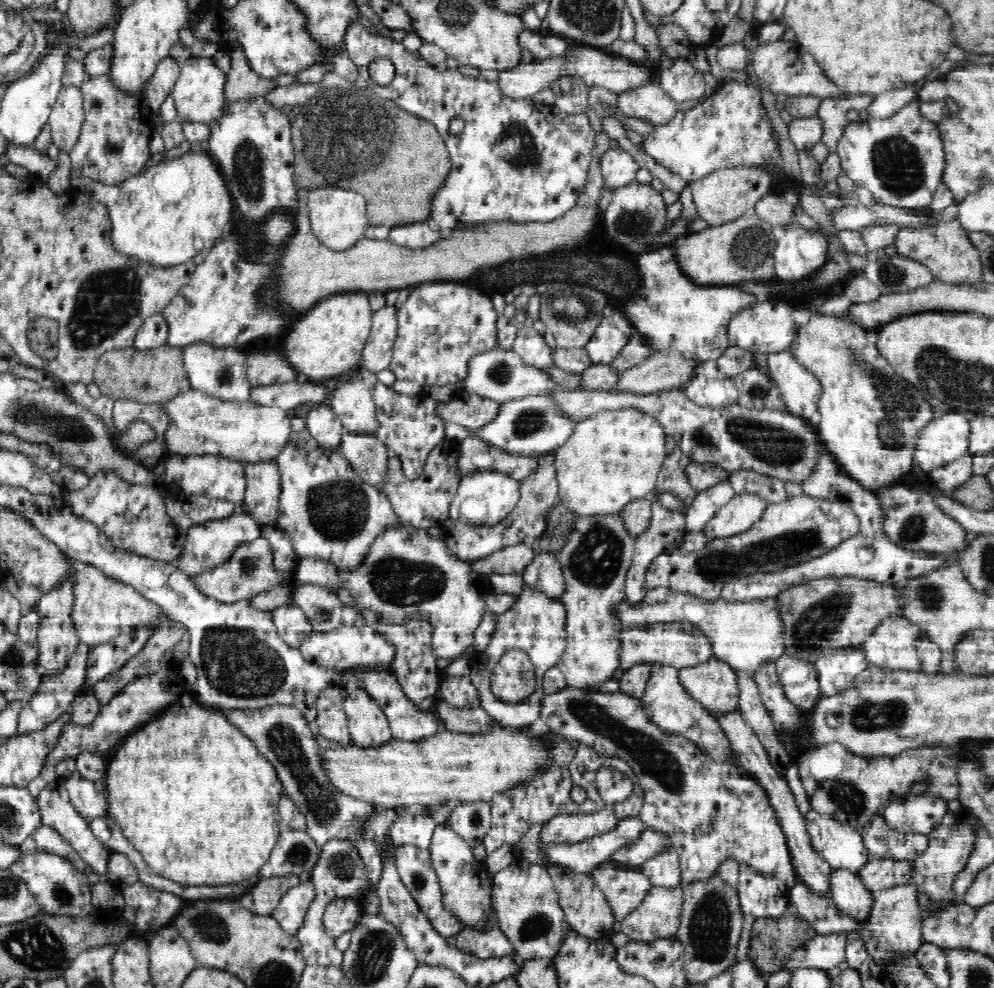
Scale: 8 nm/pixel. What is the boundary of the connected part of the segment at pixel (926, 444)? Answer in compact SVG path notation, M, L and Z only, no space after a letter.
M943 413L936 415L920 432L914 450L914 461L922 471L929 474L933 469L944 467L962 457L970 456L970 417L962 413Z

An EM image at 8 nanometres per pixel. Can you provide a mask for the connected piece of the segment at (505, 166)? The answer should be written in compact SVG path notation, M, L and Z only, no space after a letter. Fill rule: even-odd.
M360 25L352 26L348 31L347 37L344 38L344 41L346 41L346 47L348 48L348 53L350 53L350 58L354 61L356 68L359 69L360 78L363 78L368 82L369 89L371 89L378 97L392 101L410 114L416 115L417 117L435 124L440 136L443 137L448 152L450 152L451 172L448 174L446 182L442 184L442 188L438 190L438 194L434 196L434 200L432 200L432 216L430 216L430 218L434 219L434 222L438 223L438 226L440 226L442 231L445 229L458 228L457 225L461 223L479 223L484 220L556 220L557 217L564 216L564 214L568 212L574 204L576 204L577 196L586 186L590 166L592 164L592 154L594 154L595 150L596 132L592 127L590 127L588 116L586 116L586 114L564 114L561 110L558 112L556 108L546 108L546 106L542 106L542 108L536 106L536 108L534 108L534 102L532 102L532 99L510 98L507 94L504 94L503 88L501 88L500 85L496 85L496 82L487 82L485 79L480 77L468 77L462 75L462 73L458 71L458 68L436 72L436 70L434 70L434 65L430 64L426 60L418 58L418 56L412 54L411 51L406 52L406 48L402 46L401 42L398 43L391 38L383 38L381 35L370 34L366 32L366 28L363 28ZM380 56L388 58L388 60L390 60L390 62L395 66L394 80L392 80L388 86L379 86L378 84L374 84L374 82L368 78L368 64L374 62L374 60L380 58ZM454 116L461 116L465 120L463 131L456 135L450 134L448 131L450 119L454 118Z

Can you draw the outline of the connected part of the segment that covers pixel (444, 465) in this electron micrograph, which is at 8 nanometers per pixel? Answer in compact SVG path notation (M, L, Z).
M449 440L434 448L424 466L423 475L414 482L402 475L400 461L390 456L389 472L382 484L382 492L389 499L399 524L427 529L433 526L438 527L449 519L449 509L460 482L456 477L459 446L460 442Z

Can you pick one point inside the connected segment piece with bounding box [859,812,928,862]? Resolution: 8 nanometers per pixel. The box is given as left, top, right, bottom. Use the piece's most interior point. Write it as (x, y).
(882, 842)

